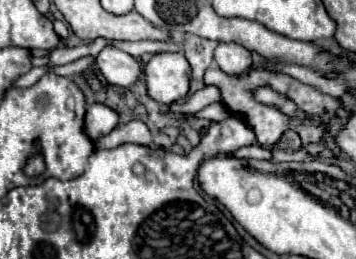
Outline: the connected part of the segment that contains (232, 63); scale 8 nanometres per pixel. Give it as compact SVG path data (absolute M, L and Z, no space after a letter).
M218 43L214 51L214 61L228 75L238 75L252 65L250 51L238 43Z

